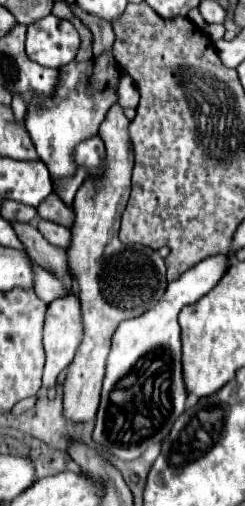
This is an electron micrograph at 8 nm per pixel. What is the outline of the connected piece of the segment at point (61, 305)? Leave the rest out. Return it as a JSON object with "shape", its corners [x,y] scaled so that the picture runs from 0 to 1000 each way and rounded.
{"shape":[[[269,583],[253,591],[220,591],[196,603],[188,638],[180,638],[188,725],[180,725],[180,749],[171,749],[171,769],[163,769],[171,781],[188,781],[188,773],[204,765],[220,765],[237,737],[294,717],[327,674],[335,674],[335,626],[327,626],[327,595],[318,595],[318,587],[310,583]]]}

